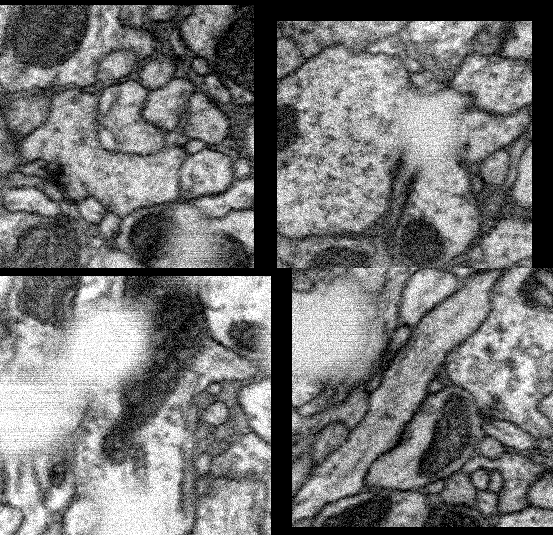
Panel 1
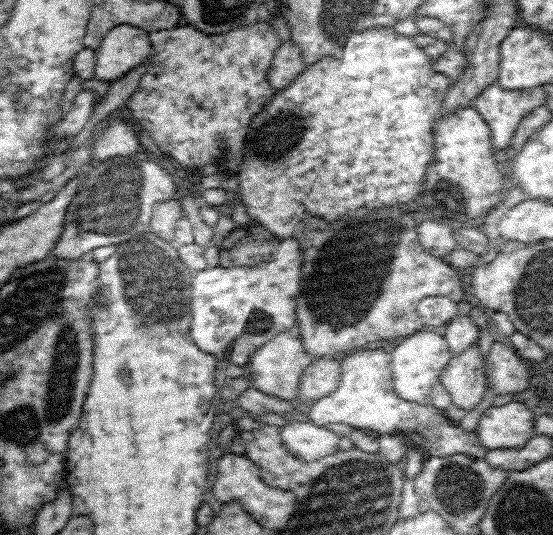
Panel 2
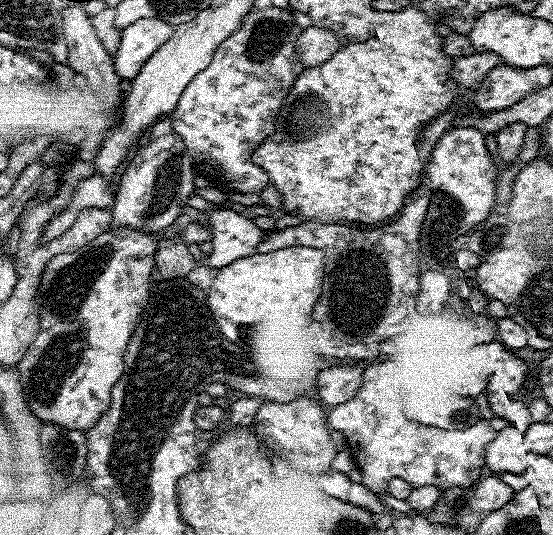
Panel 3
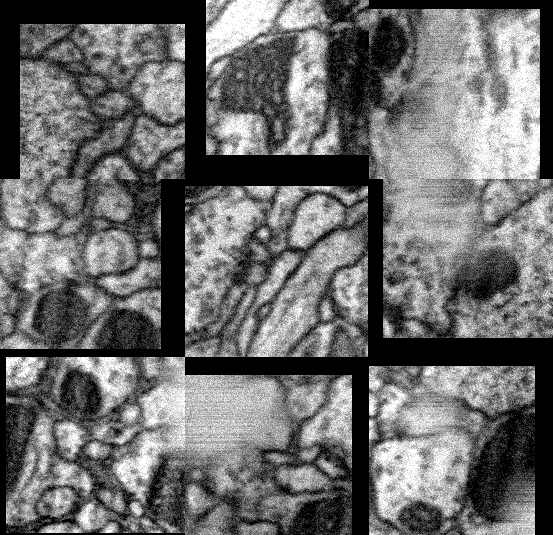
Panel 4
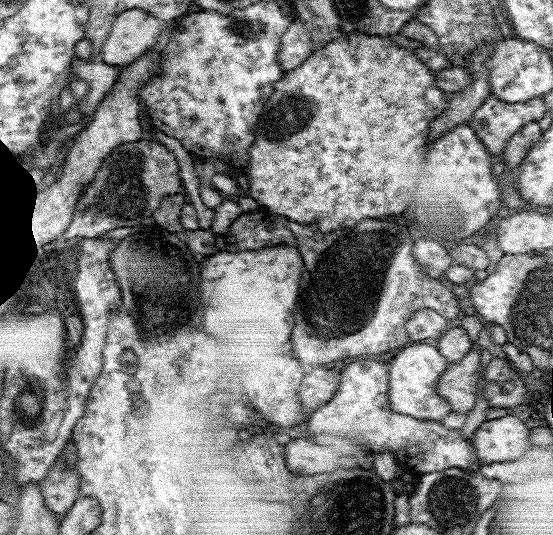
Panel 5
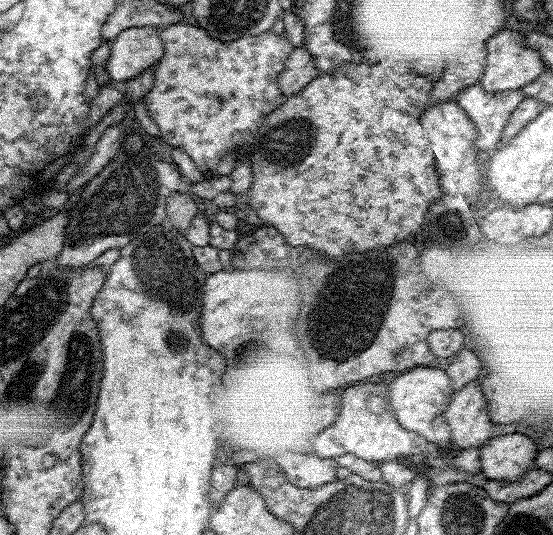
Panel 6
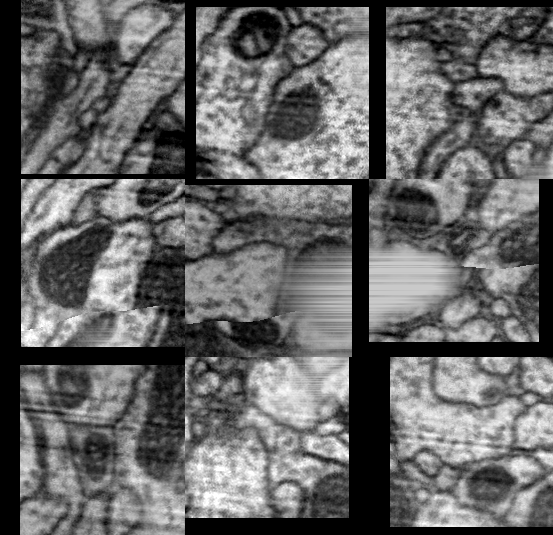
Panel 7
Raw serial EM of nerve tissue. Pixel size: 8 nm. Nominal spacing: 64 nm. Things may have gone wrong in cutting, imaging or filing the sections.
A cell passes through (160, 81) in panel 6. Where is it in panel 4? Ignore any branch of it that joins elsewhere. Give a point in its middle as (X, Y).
(412, 264)

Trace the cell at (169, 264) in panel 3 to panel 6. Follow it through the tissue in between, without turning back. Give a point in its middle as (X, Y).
(182, 207)

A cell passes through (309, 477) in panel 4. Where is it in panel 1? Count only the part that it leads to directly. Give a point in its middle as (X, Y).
(16, 200)

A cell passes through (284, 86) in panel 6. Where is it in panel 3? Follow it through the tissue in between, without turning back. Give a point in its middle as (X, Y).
(316, 46)

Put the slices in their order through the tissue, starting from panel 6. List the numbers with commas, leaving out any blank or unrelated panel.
6, 2, 5, 4, 1, 7, 3

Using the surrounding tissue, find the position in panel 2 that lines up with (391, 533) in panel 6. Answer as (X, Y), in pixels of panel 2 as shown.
(388, 504)

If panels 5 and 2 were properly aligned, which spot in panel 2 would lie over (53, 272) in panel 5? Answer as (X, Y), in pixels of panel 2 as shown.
(47, 286)

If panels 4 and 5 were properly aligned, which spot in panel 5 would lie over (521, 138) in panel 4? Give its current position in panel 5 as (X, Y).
(166, 486)

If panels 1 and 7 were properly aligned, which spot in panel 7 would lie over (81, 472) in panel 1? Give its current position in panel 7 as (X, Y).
(121, 469)

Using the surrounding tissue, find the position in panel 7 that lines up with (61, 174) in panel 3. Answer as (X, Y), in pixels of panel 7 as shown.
(63, 158)

